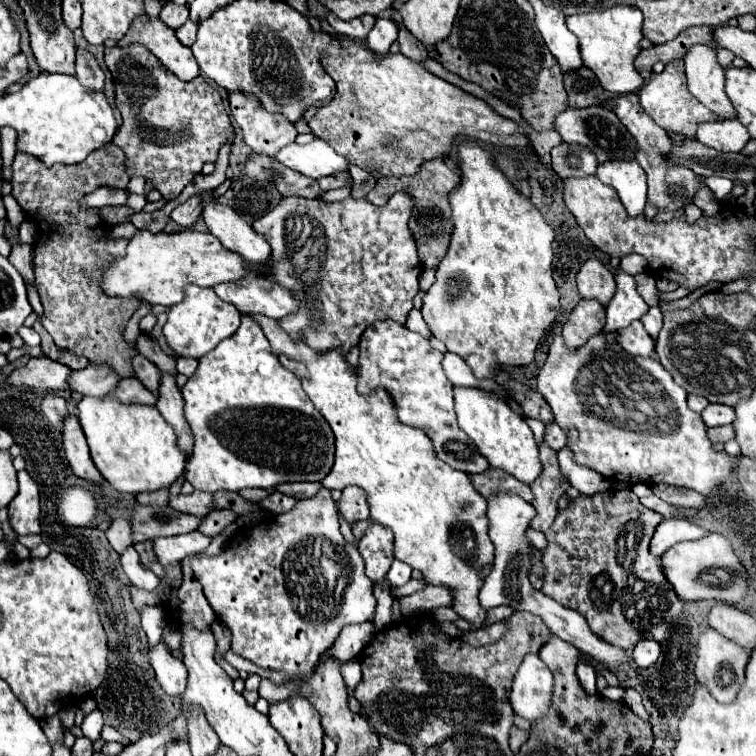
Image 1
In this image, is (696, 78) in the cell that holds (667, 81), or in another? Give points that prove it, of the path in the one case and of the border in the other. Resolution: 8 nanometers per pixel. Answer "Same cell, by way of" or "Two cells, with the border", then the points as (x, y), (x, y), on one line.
Two cells, with the border (683, 60), (687, 87), (691, 95), (694, 95), (707, 109), (715, 113), (719, 119)

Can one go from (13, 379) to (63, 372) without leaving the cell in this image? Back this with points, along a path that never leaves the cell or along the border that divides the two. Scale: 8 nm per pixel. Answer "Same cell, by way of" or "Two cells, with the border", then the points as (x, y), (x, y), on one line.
Same cell, by way of (38, 373)

